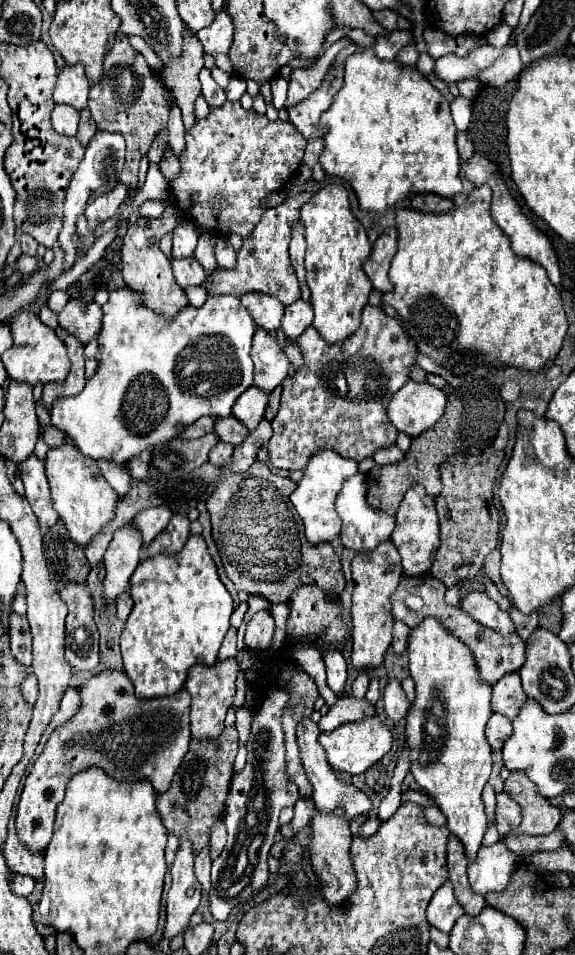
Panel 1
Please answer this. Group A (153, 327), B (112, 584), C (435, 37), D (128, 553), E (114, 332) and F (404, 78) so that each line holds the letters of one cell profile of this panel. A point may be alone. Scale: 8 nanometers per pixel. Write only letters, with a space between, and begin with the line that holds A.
A E
B D
C
F

